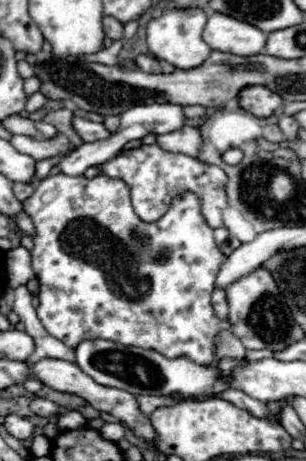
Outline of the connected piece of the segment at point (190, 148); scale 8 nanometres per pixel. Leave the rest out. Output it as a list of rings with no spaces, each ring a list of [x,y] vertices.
[[[184,125],[178,131],[156,135],[156,145],[160,145],[164,151],[170,151],[170,153],[184,153],[184,155],[196,157],[202,145],[202,137],[196,127]]]

